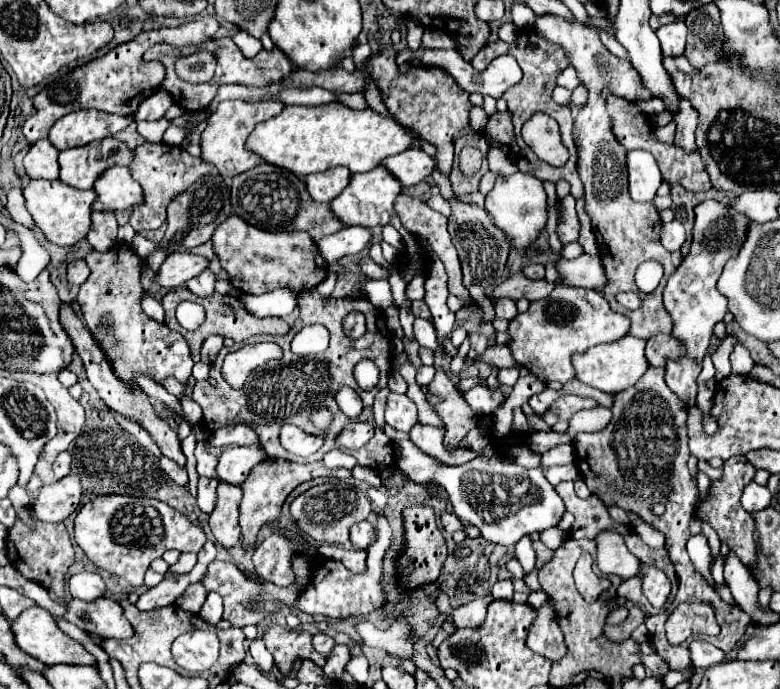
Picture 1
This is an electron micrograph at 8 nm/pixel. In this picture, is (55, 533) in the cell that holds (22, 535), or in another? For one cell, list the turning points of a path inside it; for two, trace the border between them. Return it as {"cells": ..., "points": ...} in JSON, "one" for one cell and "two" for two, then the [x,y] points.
{"cells":"one","points":[[39,536]]}

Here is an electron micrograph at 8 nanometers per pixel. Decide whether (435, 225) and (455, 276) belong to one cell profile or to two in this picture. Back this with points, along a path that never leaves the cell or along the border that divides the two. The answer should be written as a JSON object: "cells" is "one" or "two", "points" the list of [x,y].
{"cells":"one","points":[[450,261]]}

